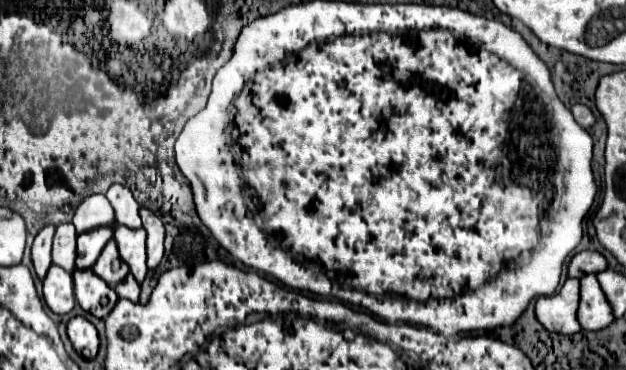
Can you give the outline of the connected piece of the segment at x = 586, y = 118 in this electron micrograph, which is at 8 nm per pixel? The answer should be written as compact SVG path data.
M576 104L576 106L572 106L572 114L574 114L576 122L578 122L582 128L590 128L590 126L596 124L594 114L592 114L590 108L584 106L584 104Z

